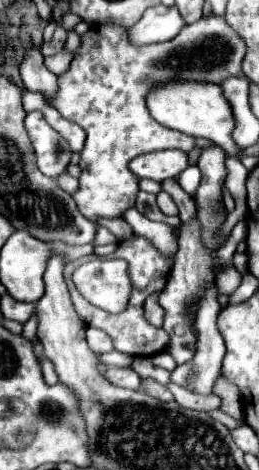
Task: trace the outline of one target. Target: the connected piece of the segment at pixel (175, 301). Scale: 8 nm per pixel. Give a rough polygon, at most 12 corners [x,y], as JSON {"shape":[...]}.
{"shape":[[199,221],[181,225],[175,265],[157,303],[165,309],[167,353],[193,357],[187,301],[213,279]]}

